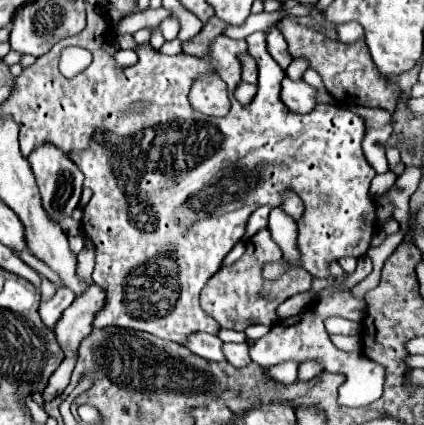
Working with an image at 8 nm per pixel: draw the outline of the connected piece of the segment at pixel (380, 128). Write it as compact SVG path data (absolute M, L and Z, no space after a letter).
M348 106L348 110L360 114L360 118L364 118L366 122L366 136L362 142L362 150L366 160L372 164L372 168L378 174L388 172L388 160L384 154L384 144L392 134L392 114L388 112L380 112L380 110L372 110L372 108L364 108L364 106Z

